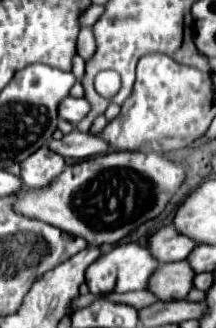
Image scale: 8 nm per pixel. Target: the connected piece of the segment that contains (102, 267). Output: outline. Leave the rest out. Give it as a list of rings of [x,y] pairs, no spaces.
[[[122,243],[116,245],[110,253],[102,255],[96,263],[92,263],[86,271],[86,283],[90,287],[90,293],[100,297],[102,291],[104,295],[116,291],[116,293],[128,293],[128,291],[146,291],[148,289],[148,281],[152,277],[152,273],[160,267],[162,263],[152,255],[152,251],[148,249],[148,245],[142,243]]]

